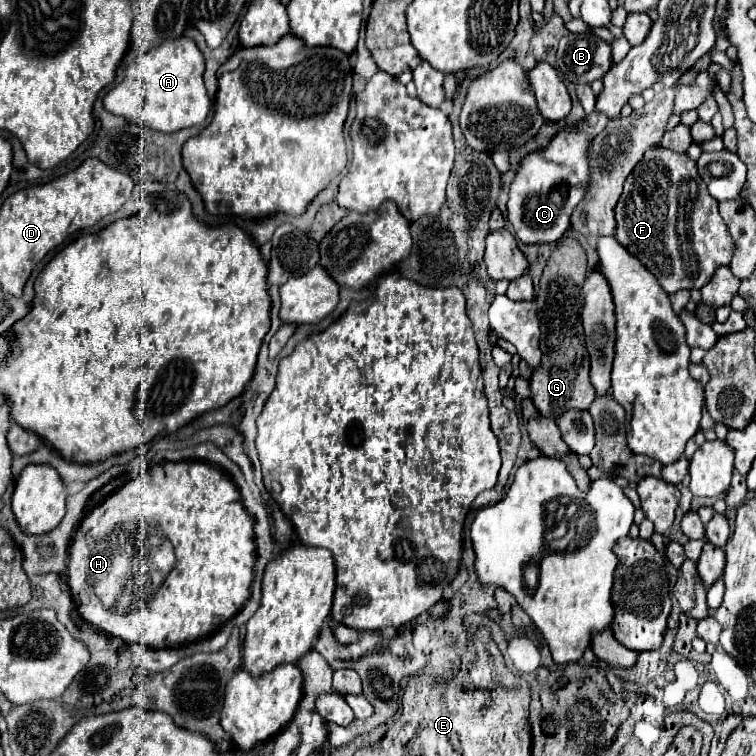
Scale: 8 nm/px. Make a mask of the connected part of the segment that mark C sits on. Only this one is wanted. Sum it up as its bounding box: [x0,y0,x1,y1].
[506,115,608,245]

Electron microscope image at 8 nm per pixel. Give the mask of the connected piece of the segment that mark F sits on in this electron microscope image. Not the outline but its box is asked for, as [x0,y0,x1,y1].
[616,147,734,295]

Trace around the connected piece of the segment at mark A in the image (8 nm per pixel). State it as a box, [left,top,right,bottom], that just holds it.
[104,37,210,133]

